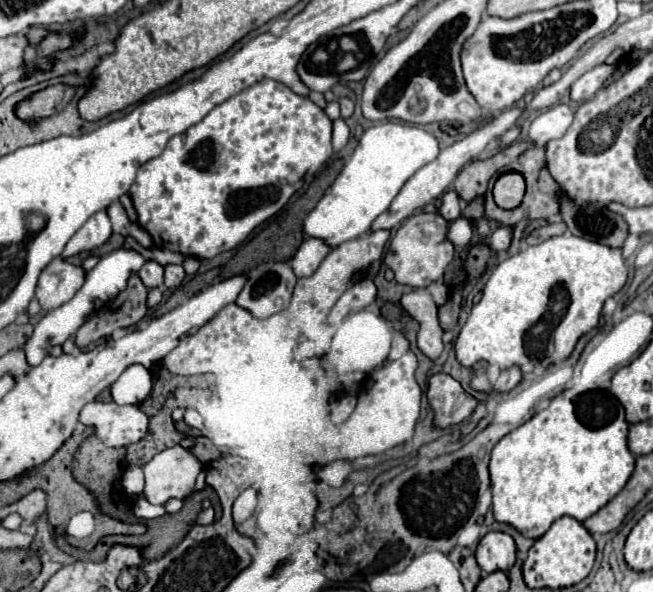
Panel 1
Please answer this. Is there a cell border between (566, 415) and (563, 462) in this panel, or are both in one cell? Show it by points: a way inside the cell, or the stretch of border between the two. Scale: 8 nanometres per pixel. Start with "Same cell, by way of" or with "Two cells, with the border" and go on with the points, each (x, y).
Same cell, by way of (570, 439)

